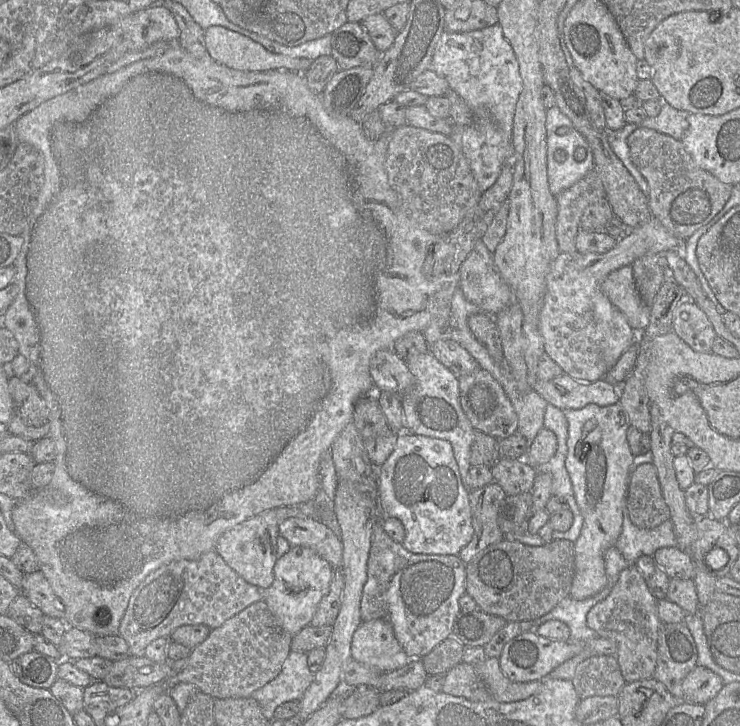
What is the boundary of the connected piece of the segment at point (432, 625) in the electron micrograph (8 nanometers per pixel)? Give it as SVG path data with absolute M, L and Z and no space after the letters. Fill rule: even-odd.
M382 517L373 526L371 548L367 562L367 581L361 598L361 620L388 621L394 635L410 659L422 658L439 643L452 635L455 619L460 612L460 597L466 592L466 564L459 555L416 554L394 541L383 529Z

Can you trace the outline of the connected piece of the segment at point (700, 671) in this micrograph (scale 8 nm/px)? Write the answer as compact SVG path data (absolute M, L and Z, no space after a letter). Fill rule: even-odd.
M696 665L682 682L683 701L705 705L722 689L722 679L710 669Z

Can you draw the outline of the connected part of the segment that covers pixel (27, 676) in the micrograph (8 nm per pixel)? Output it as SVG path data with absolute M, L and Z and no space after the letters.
M35 650L13 659L9 665L21 682L35 688L49 689L57 680L59 661Z

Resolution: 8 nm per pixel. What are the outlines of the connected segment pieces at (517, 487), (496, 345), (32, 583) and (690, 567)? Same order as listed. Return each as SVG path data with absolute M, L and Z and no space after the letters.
M501 457L492 467L494 481L498 483L506 496L512 496L532 490L537 471L525 459Z
M478 313L470 316L469 327L476 338L484 344L491 358L498 364L505 365L503 346L494 316Z
M40 570L24 574L19 590L44 615L62 619L64 606L54 594L48 580Z
M678 546L659 548L655 551L653 557L670 579L694 580L695 563L692 557Z

